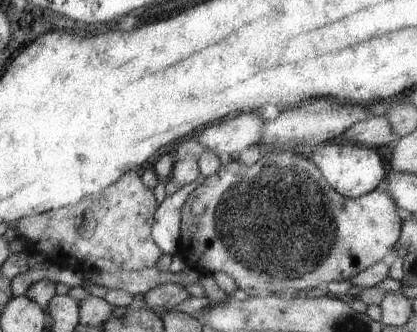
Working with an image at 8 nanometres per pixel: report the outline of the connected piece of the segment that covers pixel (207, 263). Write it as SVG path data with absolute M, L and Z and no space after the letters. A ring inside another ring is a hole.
M266 149L263 150L259 159L251 166L231 160L227 164L221 165L213 175L204 178L203 183L195 188L194 193L187 198L185 204L181 207L179 242L183 248L191 247L192 254L183 256L184 262L187 265L209 275L213 275L214 272L225 272L225 274L234 279L237 289L246 292L248 297L278 294L289 287L293 288L293 290L309 290L317 286L324 287L331 281L349 280L353 275L361 272L361 270L382 260L387 260L401 232L401 219L397 216L396 207L393 198L389 196L389 192L386 192L383 188L375 189L364 196L355 198L341 196L327 184L319 169L309 158L305 158L300 154L294 154L291 150L277 151ZM197 195L205 197L205 210L202 215L194 216L189 212L189 206L192 199Z

